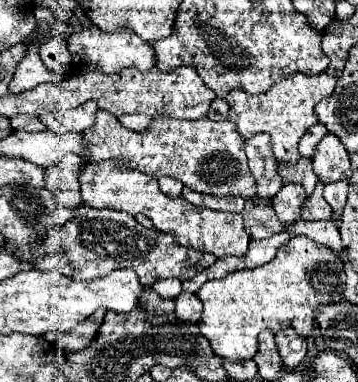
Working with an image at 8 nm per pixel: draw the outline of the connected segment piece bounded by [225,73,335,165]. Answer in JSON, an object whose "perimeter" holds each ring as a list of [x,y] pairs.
{"perimeter":[[[295,73],[287,79],[283,79],[281,83],[277,83],[275,87],[271,87],[271,91],[267,91],[263,95],[251,95],[241,89],[233,89],[233,91],[229,91],[229,95],[225,99],[231,107],[231,115],[235,115],[233,123],[239,127],[241,137],[249,139],[251,135],[257,135],[257,133],[269,133],[277,163],[281,165],[281,163],[299,161],[301,155],[297,151],[297,143],[311,125],[319,123],[319,119],[315,115],[315,105],[323,97],[331,95],[333,89],[335,89],[335,77],[329,77],[327,73],[321,73],[315,77]]]}

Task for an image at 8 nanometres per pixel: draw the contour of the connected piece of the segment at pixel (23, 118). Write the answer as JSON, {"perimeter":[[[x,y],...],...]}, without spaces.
{"perimeter":[[[17,115],[17,117],[13,117],[11,119],[11,127],[15,129],[15,131],[43,131],[43,129],[47,129],[37,117],[33,117],[33,115]]]}

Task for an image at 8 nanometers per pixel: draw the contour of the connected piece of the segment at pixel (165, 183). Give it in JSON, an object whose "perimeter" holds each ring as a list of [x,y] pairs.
{"perimeter":[[[163,176],[158,179],[159,188],[163,195],[171,197],[171,199],[177,199],[181,197],[181,189],[183,189],[183,183],[177,179],[173,179],[169,176]]]}

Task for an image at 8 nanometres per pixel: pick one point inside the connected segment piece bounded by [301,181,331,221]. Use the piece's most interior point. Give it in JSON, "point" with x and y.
{"point":[315,208]}

